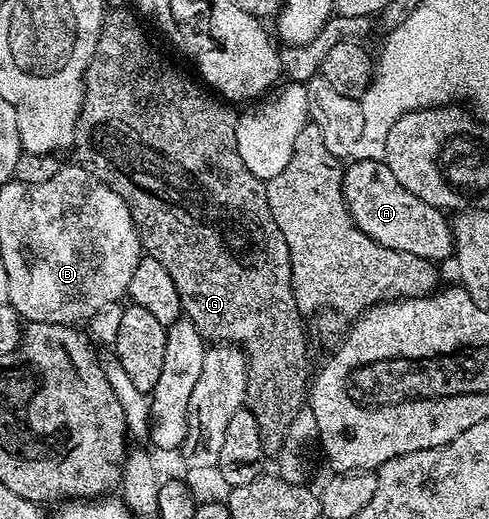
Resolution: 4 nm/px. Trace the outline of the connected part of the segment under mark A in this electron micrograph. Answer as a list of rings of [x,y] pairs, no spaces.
[[[385,159],[347,163],[342,174],[342,193],[358,229],[368,238],[380,242],[380,246],[404,250],[435,262],[451,259],[454,233],[447,213],[404,190],[404,186],[396,182],[392,170],[388,170]]]

